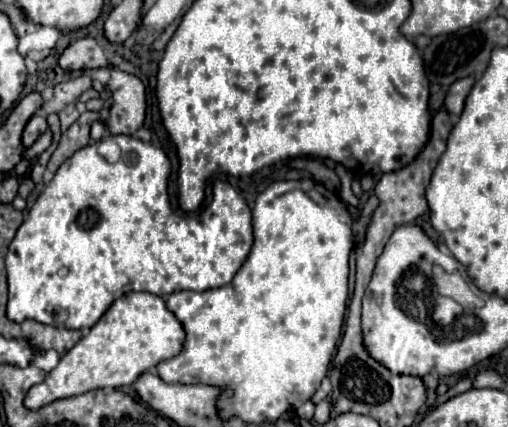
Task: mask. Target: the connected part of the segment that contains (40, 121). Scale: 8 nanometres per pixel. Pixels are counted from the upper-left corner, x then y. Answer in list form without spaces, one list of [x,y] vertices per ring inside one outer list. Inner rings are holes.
[[[36,114],[36,116],[32,116],[30,118],[30,122],[26,124],[26,128],[24,128],[24,136],[22,136],[22,144],[26,146],[26,148],[30,148],[38,138],[40,138],[40,134],[44,134],[44,130],[48,128],[48,124],[46,124],[46,118],[44,116],[40,116],[40,114]]]

